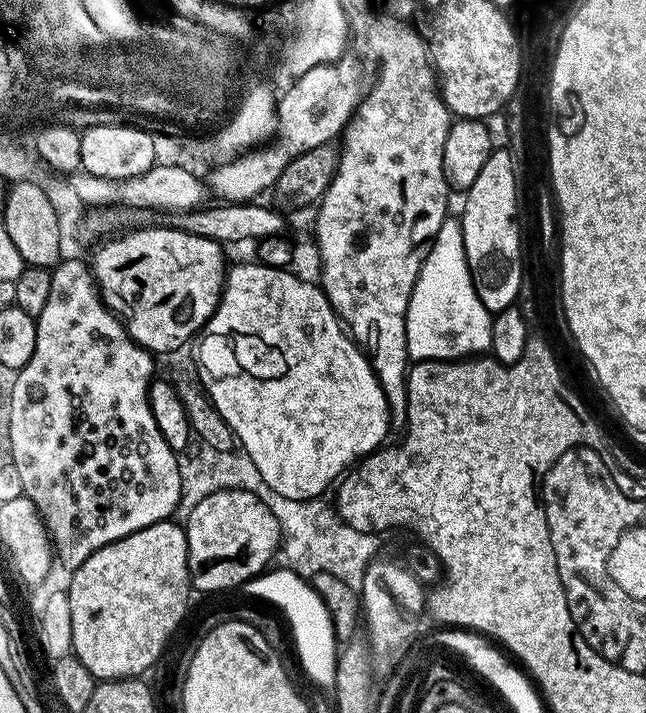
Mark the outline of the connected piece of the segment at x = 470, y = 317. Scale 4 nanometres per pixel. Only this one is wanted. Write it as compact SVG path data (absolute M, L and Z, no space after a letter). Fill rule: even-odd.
M445 218L410 294L404 319L409 361L462 360L487 353L492 346L492 317L472 281L459 219Z

